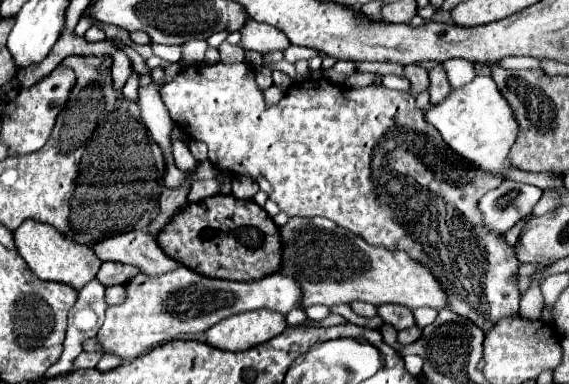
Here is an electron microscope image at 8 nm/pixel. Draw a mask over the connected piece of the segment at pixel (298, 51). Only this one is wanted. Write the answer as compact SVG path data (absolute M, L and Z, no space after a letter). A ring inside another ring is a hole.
M289 45L285 51L283 51L285 59L295 63L297 59L311 59L315 55L319 55L315 49L309 49L309 47L299 47L299 45Z

